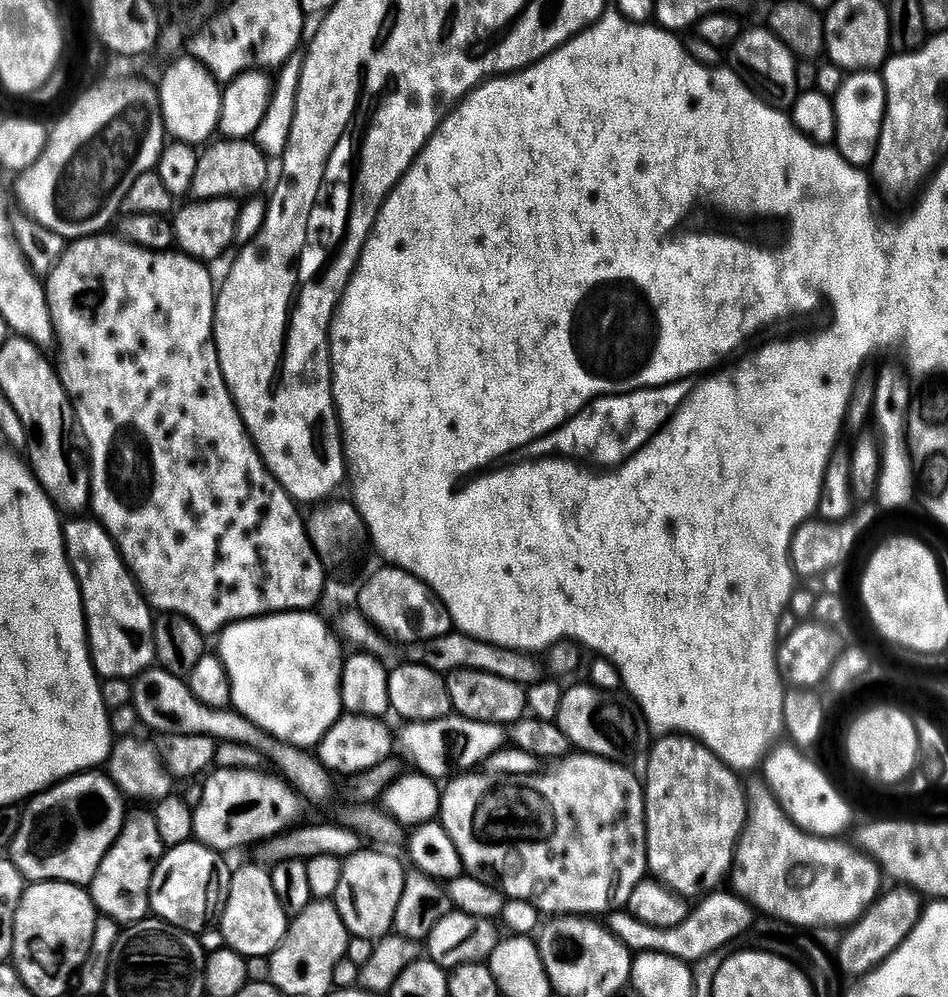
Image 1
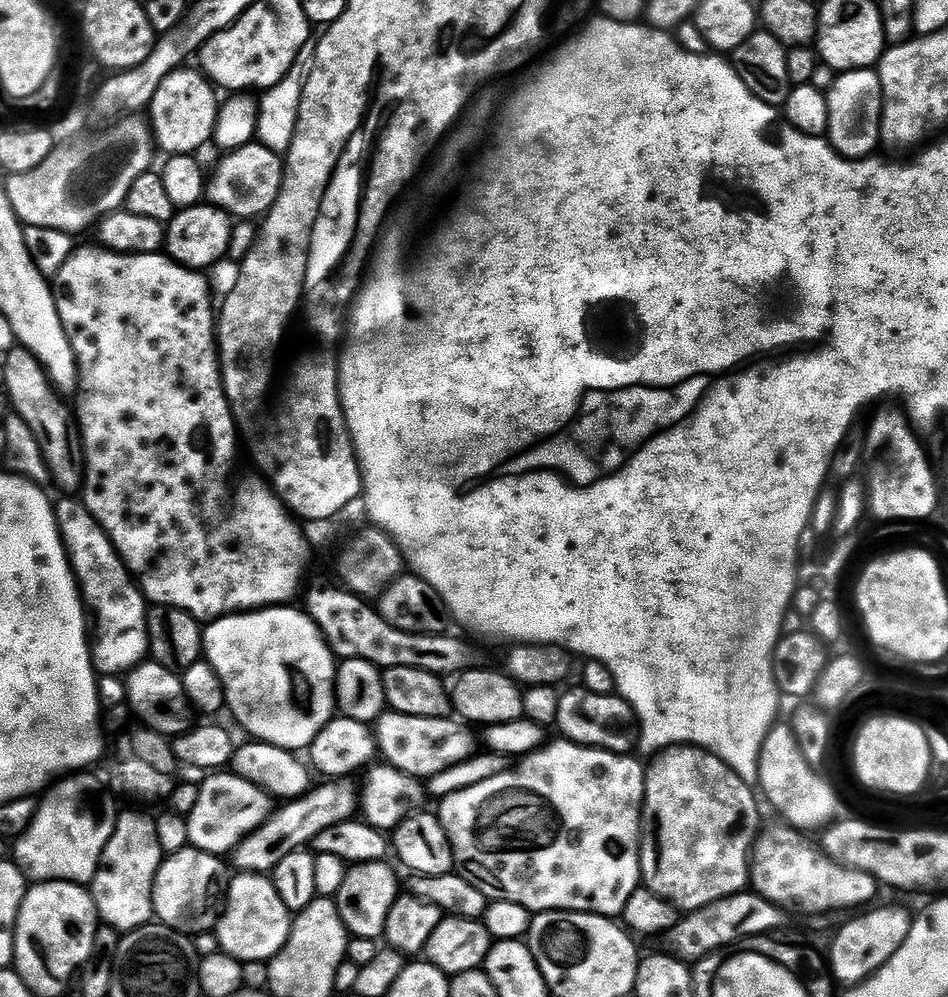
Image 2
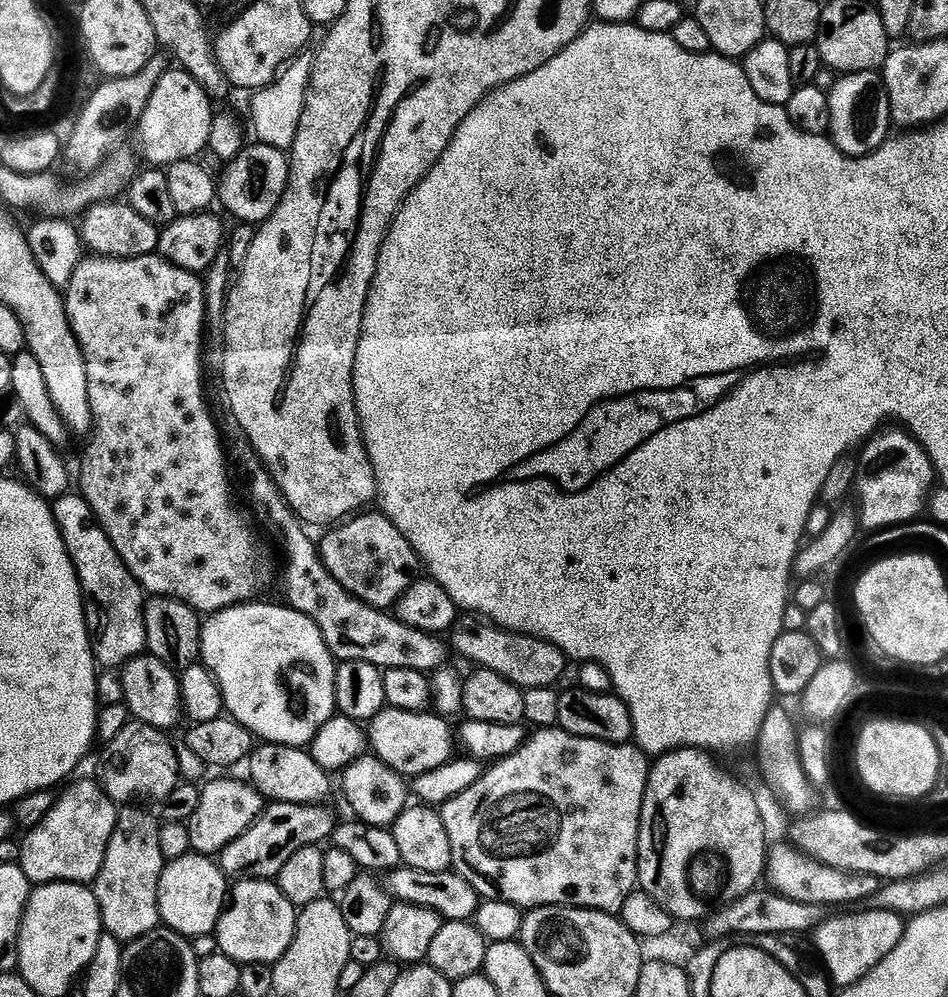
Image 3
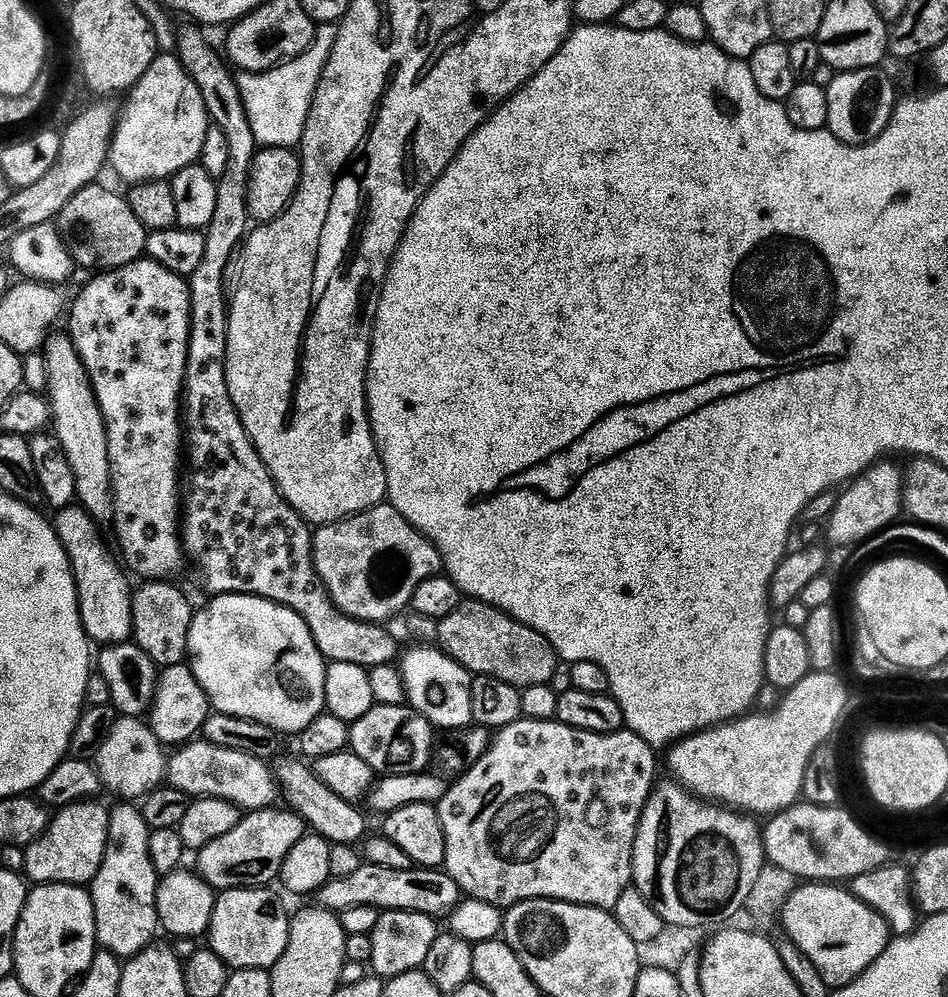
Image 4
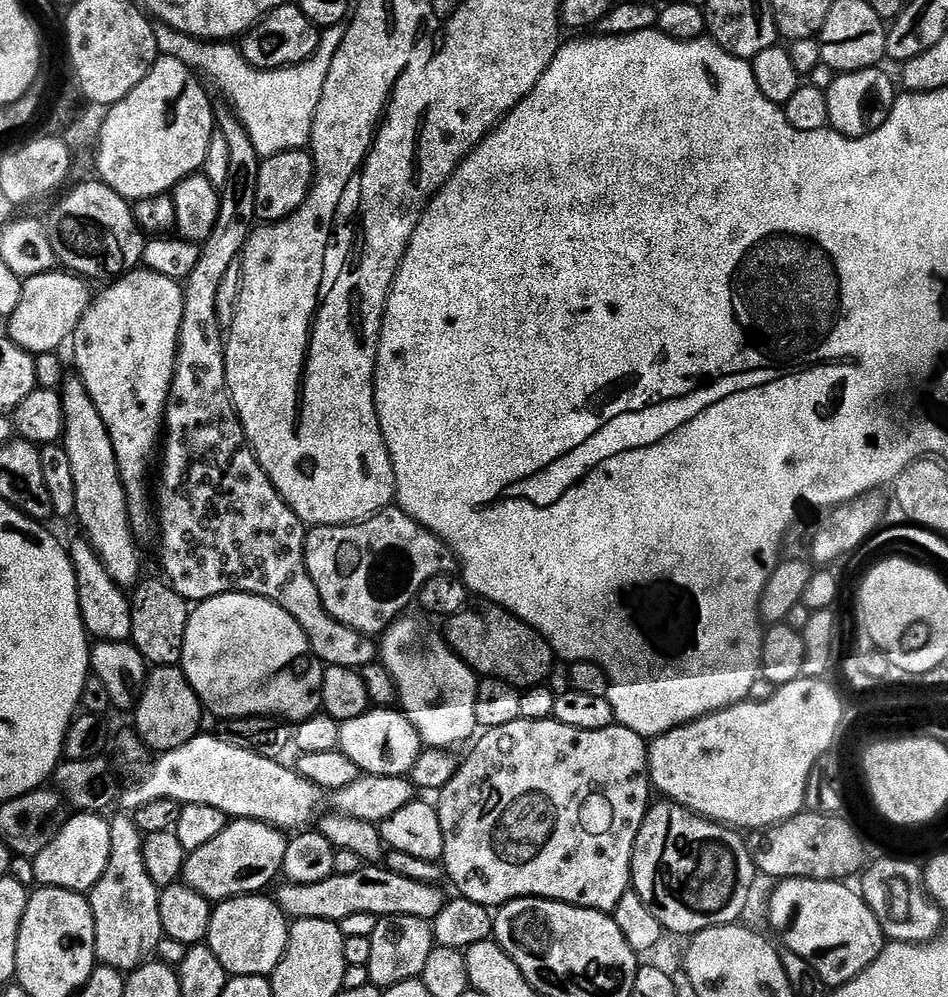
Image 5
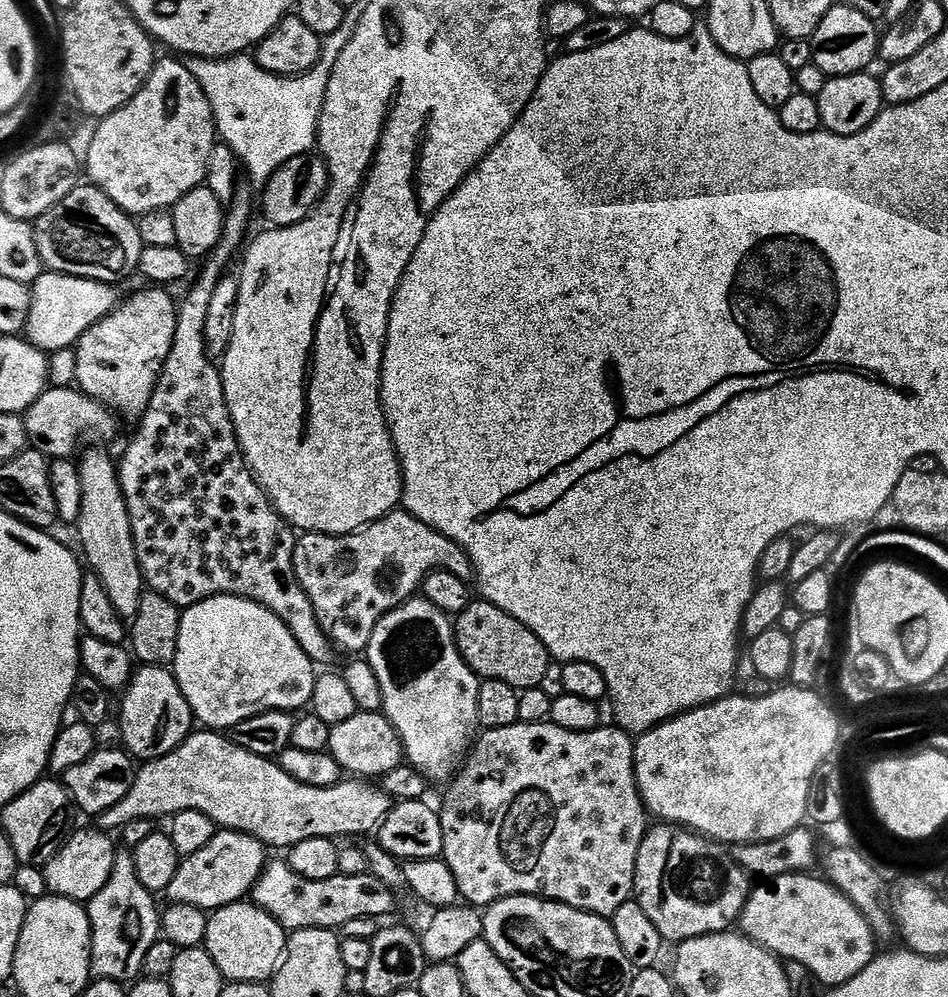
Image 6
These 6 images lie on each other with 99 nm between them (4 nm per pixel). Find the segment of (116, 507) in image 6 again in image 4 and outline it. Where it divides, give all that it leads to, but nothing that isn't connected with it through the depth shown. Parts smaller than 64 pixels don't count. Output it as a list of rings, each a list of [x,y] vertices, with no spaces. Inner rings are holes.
[[[54,335],[47,337],[42,349],[48,371],[46,399],[51,409],[50,424],[55,436],[60,439],[66,458],[70,458],[70,466],[76,479],[76,500],[96,521],[104,522],[112,512],[112,475],[102,410],[98,406],[88,371],[71,335]]]

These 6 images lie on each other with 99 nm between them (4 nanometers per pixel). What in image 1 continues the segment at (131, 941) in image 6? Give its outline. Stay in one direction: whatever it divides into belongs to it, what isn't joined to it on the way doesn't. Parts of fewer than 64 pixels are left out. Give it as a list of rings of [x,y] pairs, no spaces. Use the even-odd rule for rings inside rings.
[[[136,806],[124,817],[124,825],[106,858],[102,858],[102,866],[98,866],[98,874],[92,879],[90,891],[96,903],[96,911],[100,916],[108,916],[116,924],[127,926],[150,916],[150,886],[154,878],[154,870],[166,851],[162,837],[158,835],[158,822],[155,811],[148,812],[144,806]]]

